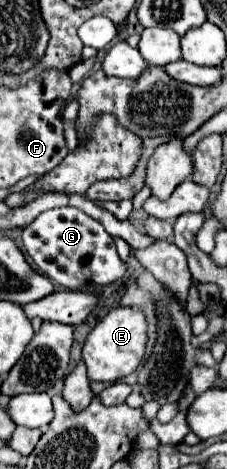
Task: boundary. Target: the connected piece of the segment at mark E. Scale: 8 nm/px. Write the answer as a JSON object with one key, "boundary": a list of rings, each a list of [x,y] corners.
{"boundary":[[[115,308],[111,310],[101,322],[95,324],[95,328],[87,334],[87,340],[83,344],[83,362],[87,366],[87,376],[91,382],[117,382],[131,372],[137,370],[137,366],[143,360],[145,354],[145,342],[147,342],[147,322],[139,308]]]}

